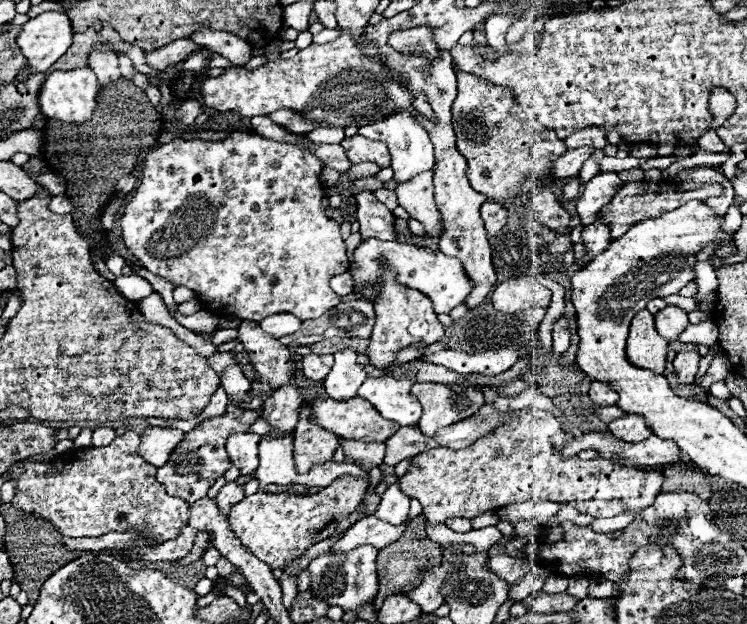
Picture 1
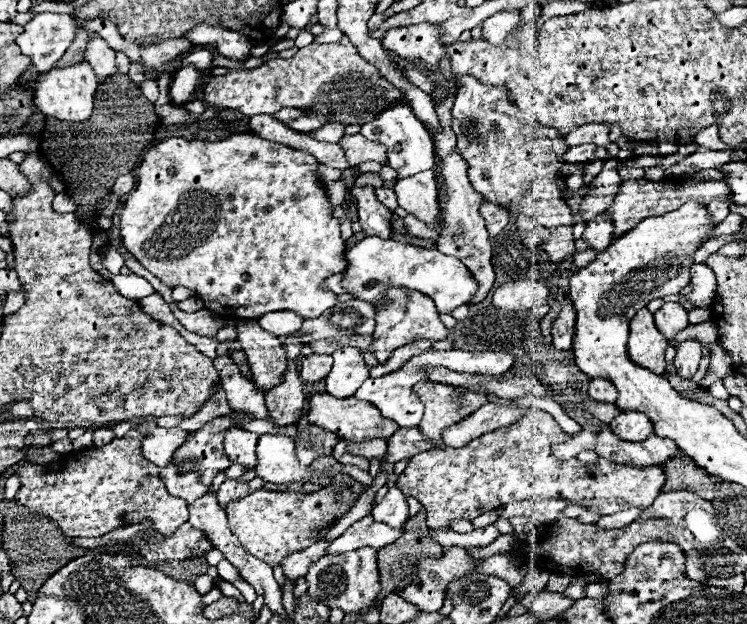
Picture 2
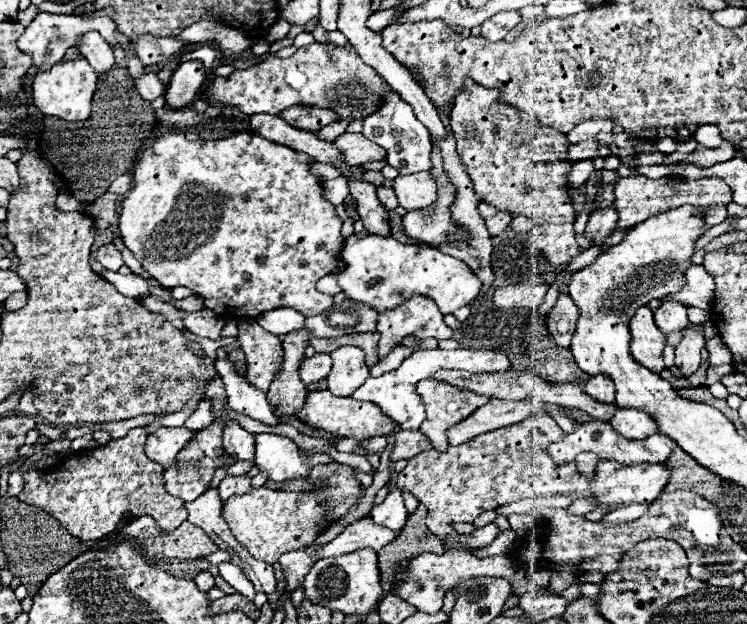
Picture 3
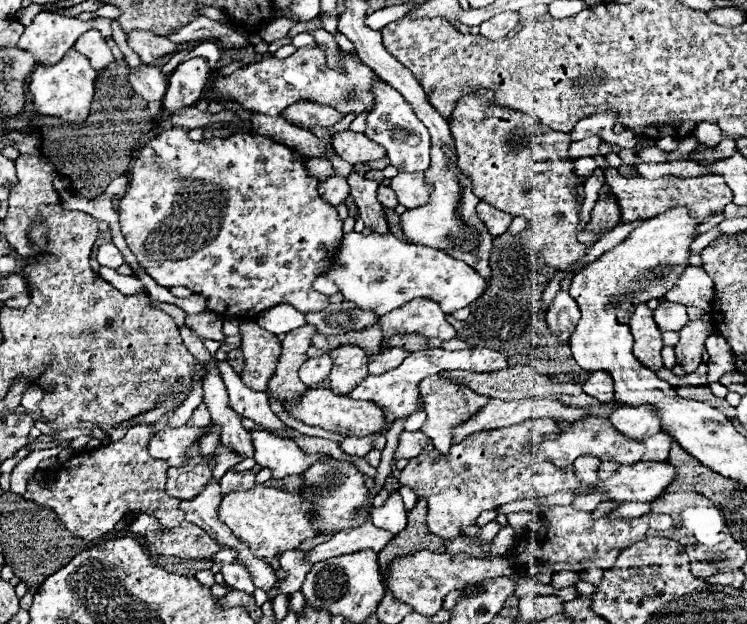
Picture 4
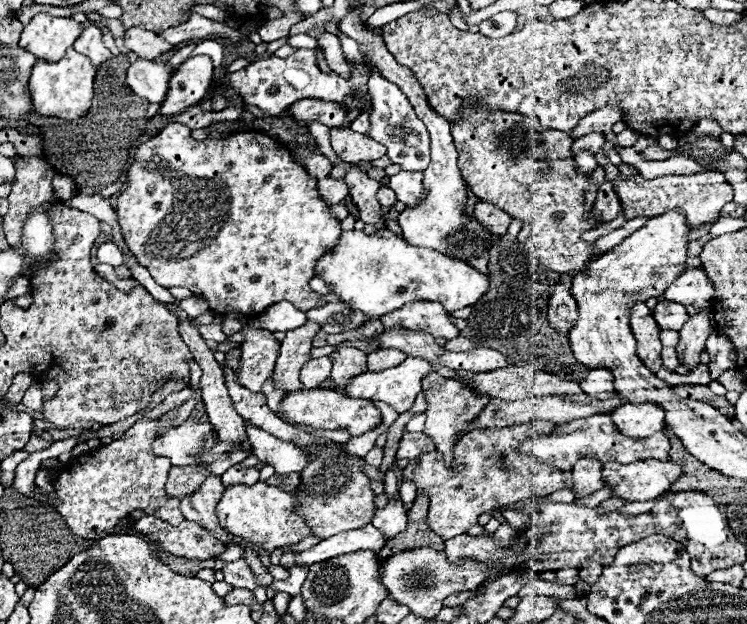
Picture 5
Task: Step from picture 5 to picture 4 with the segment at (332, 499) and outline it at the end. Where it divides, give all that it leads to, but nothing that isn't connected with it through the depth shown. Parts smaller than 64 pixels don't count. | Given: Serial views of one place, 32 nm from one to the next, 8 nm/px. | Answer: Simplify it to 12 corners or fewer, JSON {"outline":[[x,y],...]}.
{"outline":[[328,458],[304,474],[320,534],[370,520],[356,466]]}

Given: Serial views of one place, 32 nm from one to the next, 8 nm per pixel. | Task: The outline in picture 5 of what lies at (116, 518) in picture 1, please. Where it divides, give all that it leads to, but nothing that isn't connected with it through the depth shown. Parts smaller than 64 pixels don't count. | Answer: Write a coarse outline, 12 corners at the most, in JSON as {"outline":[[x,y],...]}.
{"outline":[[160,420],[74,456],[28,498],[86,540],[134,510],[180,524]]}

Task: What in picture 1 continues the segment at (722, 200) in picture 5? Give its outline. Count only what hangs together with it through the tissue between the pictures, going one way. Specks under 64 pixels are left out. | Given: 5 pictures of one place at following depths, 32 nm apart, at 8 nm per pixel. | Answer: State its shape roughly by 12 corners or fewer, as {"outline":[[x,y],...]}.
{"outline":[[628,182],[598,212],[610,240],[638,220],[688,200],[718,196],[720,186],[674,192],[670,184]]}

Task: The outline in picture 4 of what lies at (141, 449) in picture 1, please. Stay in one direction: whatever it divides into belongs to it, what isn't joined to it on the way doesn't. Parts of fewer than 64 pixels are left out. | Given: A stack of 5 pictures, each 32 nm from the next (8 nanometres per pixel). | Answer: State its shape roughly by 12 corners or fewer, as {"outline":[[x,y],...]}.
{"outline":[[162,428],[148,452],[170,466],[186,462],[184,452],[206,428]]}

